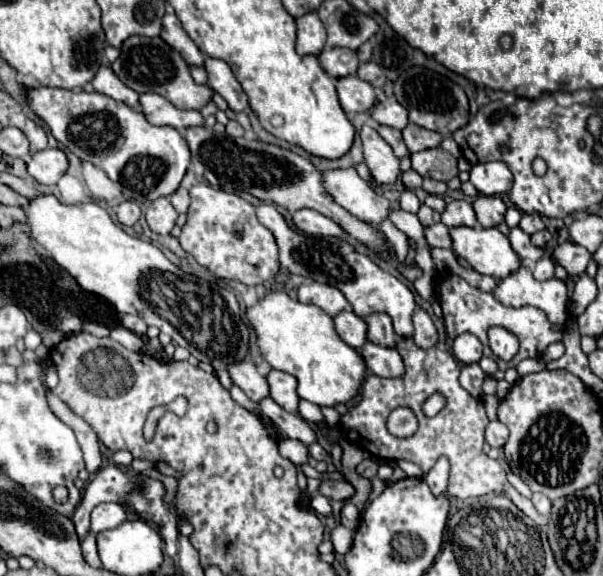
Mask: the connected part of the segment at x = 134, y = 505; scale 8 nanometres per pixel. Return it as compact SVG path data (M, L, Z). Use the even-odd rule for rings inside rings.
M109 464L101 470L95 472L95 476L91 478L91 482L87 484L85 492L83 492L83 498L73 514L73 522L75 522L75 528L77 528L77 534L79 538L85 536L85 532L89 532L89 514L91 510L99 504L99 502L117 502L121 504L127 512L135 514L137 518L145 520L145 522L151 522L159 528L159 534L163 536L165 544L167 544L167 554L169 556L175 556L177 554L177 538L179 538L179 530L177 530L177 518L169 512L169 508L165 506L163 502L163 496L165 496L165 486L163 482L159 480L153 480L149 476L137 476L133 470L123 470L121 466L117 464Z

